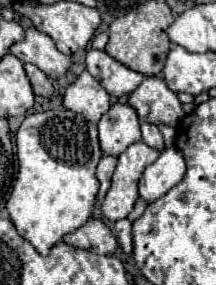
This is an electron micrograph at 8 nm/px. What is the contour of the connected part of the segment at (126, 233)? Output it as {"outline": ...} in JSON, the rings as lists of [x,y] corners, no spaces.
{"outline":[[[124,218],[124,220],[118,220],[114,228],[116,228],[116,236],[118,236],[118,242],[120,242],[124,254],[130,256],[132,254],[132,222],[128,218]]]}

